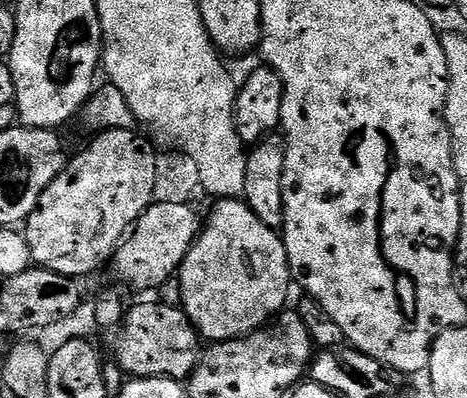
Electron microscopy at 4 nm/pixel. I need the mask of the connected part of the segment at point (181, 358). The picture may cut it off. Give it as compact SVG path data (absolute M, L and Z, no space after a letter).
M154 302L155 304L135 304L126 309L123 323L117 329L119 337L115 340L115 356L114 363L119 365L119 369L131 378L161 378L168 376L170 380L180 382L186 381L191 373L199 364L201 355L201 337L191 325L191 319L187 317L187 313L182 307L174 308L173 306L165 306L162 302Z

